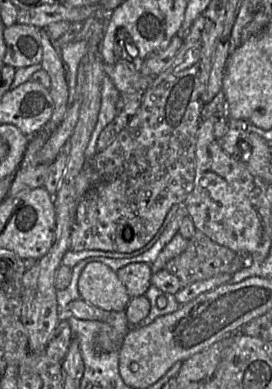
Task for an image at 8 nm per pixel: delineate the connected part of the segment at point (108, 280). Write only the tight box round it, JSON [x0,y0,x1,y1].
[78,262,131,311]

